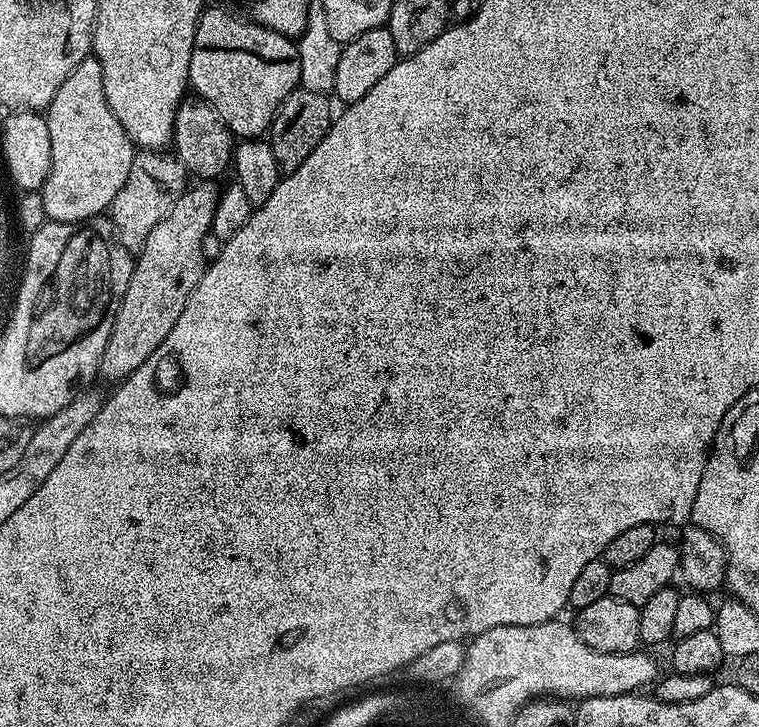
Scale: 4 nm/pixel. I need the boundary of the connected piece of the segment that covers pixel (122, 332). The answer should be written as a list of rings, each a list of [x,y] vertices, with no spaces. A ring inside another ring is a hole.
[[[196,182],[180,197],[171,201],[167,214],[150,230],[144,245],[138,249],[132,266],[132,277],[126,286],[126,294],[116,311],[116,317],[110,330],[110,338],[106,342],[104,357],[100,360],[99,375],[108,380],[119,382],[150,354],[174,330],[174,322],[178,322],[178,314],[186,306],[190,294],[198,286],[206,267],[202,254],[202,242],[208,232],[212,231],[212,219],[221,189],[215,188],[212,182]]]

